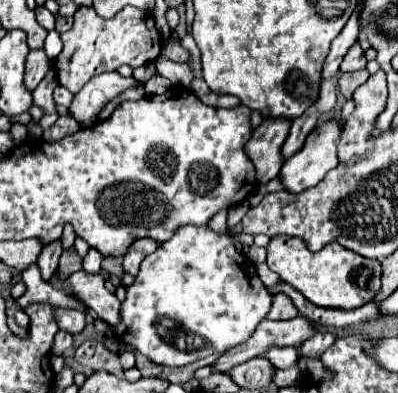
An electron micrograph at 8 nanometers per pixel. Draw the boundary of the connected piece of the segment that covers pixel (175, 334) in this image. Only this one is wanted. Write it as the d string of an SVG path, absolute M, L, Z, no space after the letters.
M186 225L142 261L134 283L126 287L126 299L120 305L120 323L114 331L120 343L134 347L150 361L182 367L208 355L222 355L250 339L258 323L268 317L272 297L274 295L260 281L254 265L234 247L234 241L226 233L220 235L210 227Z

